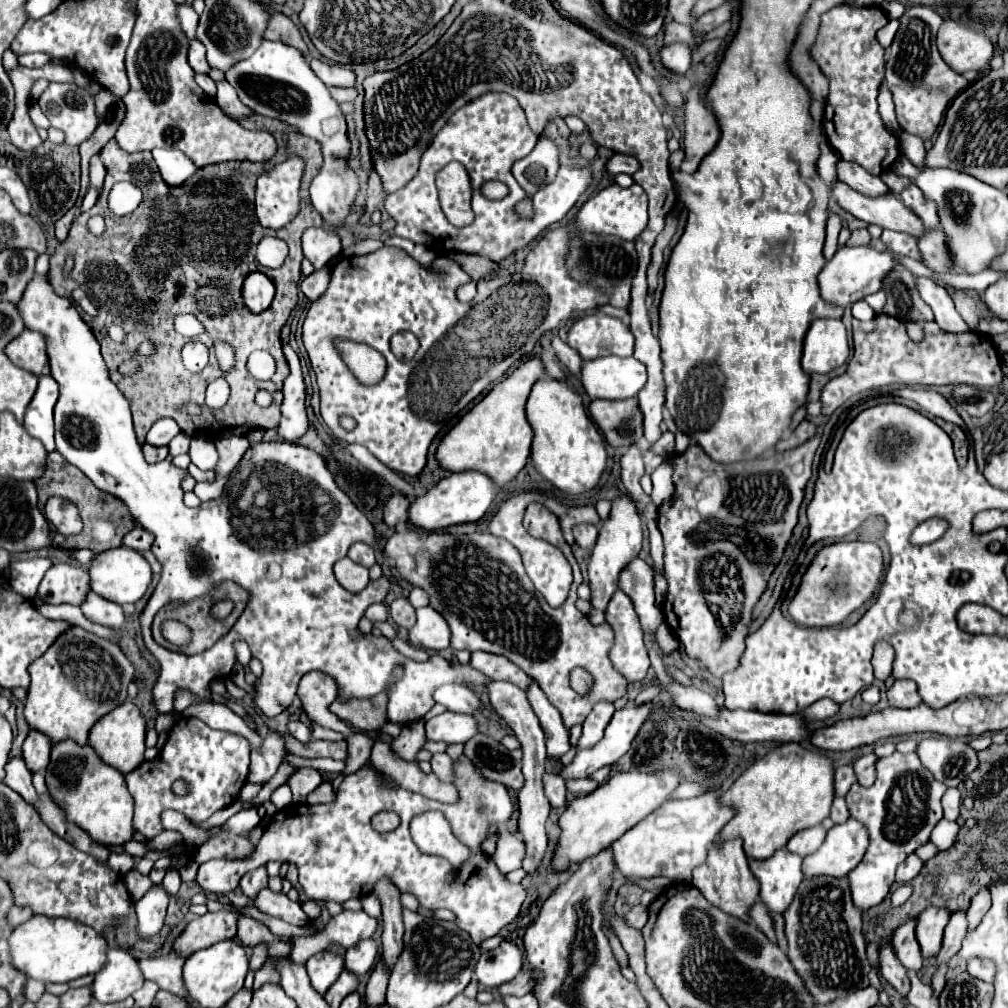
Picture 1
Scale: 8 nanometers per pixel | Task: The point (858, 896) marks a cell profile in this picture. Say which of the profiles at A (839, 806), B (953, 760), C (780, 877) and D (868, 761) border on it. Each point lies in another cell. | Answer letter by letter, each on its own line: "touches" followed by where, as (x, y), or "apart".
A: touches (847, 805)
B: touches (929, 770)
C: apart
D: touches (874, 777)

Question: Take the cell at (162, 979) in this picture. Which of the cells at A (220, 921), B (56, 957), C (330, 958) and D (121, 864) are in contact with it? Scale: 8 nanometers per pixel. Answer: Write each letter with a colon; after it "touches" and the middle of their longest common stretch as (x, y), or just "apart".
A: touches (179, 953)
B: apart
C: apart
D: apart

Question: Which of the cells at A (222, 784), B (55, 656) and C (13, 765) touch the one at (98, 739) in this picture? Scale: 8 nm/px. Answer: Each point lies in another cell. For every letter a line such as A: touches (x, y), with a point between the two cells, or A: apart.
A: touches (135, 768)
B: touches (101, 716)
C: apart

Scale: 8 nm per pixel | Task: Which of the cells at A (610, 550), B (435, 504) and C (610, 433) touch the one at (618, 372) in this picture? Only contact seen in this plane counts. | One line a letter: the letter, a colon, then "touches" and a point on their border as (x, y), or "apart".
A: apart
B: apart
C: touches (613, 399)

